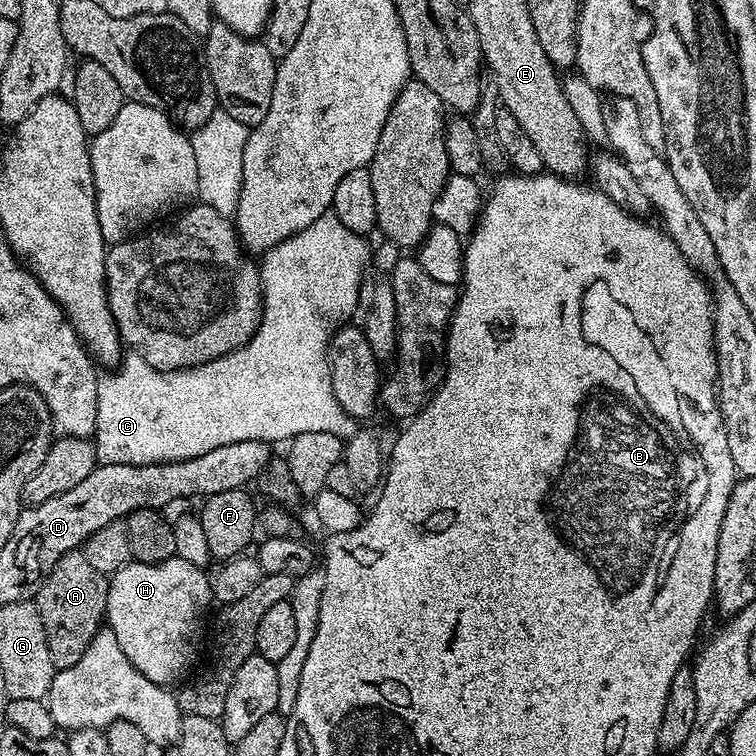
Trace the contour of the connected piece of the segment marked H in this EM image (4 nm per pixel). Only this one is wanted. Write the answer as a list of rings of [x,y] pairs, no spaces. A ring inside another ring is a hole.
[[[174,555],[157,564],[133,562],[111,573],[107,627],[118,638],[122,654],[150,682],[172,686],[175,680],[183,681],[189,675],[200,643],[206,640],[208,607],[214,604],[212,581],[206,572],[203,567]]]

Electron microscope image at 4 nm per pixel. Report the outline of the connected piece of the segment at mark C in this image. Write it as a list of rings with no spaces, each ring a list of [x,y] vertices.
[[[333,214],[320,216],[301,232],[294,233],[291,238],[281,244],[275,244],[263,253],[259,261],[260,295],[264,297],[264,306],[260,314],[260,324],[243,348],[235,348],[230,354],[214,358],[210,362],[200,364],[197,368],[183,368],[177,372],[163,372],[147,364],[144,359],[131,350],[123,353],[122,359],[109,376],[101,375],[98,379],[98,422],[94,433],[96,458],[100,464],[169,464],[179,460],[189,460],[198,454],[206,454],[206,450],[214,450],[218,446],[226,446],[230,442],[246,442],[247,440],[291,441],[293,436],[307,432],[325,432],[341,438],[347,438],[358,431],[357,421],[344,413],[334,398],[334,390],[330,386],[330,370],[328,369],[328,344],[337,326],[343,325],[348,315],[357,311],[360,302],[360,285],[365,279],[364,267],[370,264],[370,244],[363,235],[347,229]]]

